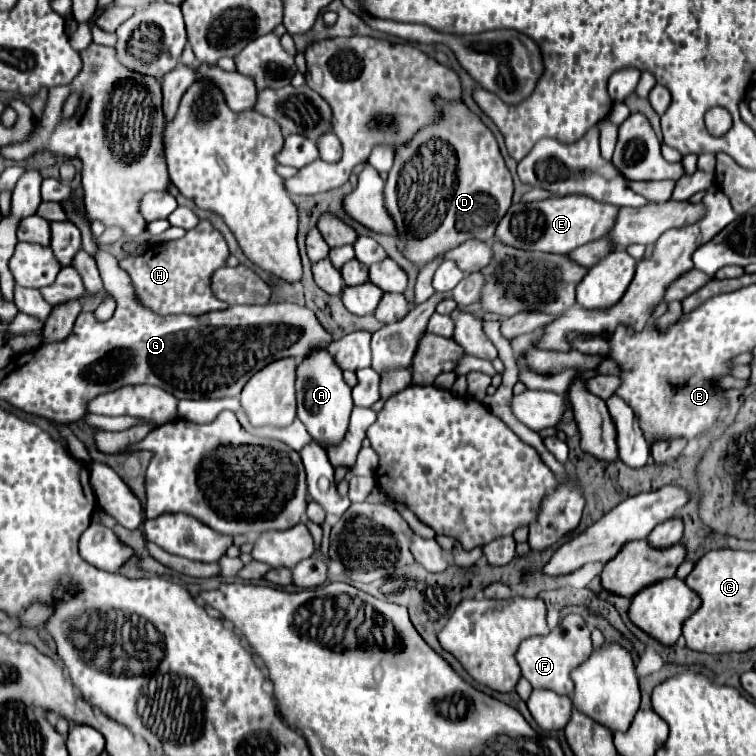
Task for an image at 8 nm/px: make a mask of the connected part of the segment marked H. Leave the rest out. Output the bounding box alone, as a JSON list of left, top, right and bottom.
[120,220,230,314]

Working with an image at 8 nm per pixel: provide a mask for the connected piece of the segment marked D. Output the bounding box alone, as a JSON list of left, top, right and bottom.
[384,102,512,264]

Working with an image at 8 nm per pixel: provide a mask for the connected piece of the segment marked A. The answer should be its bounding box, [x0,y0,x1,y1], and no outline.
[296,346,354,444]

